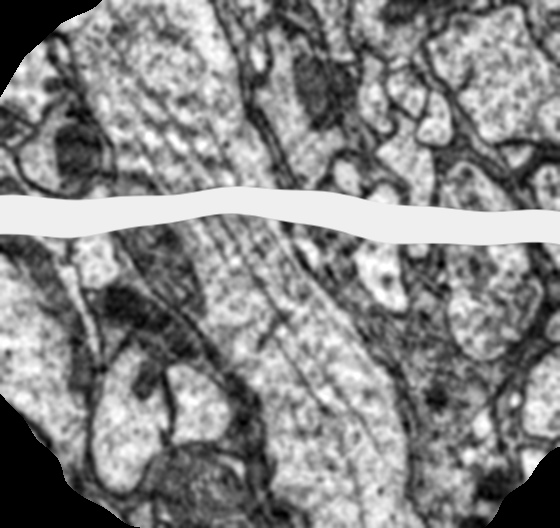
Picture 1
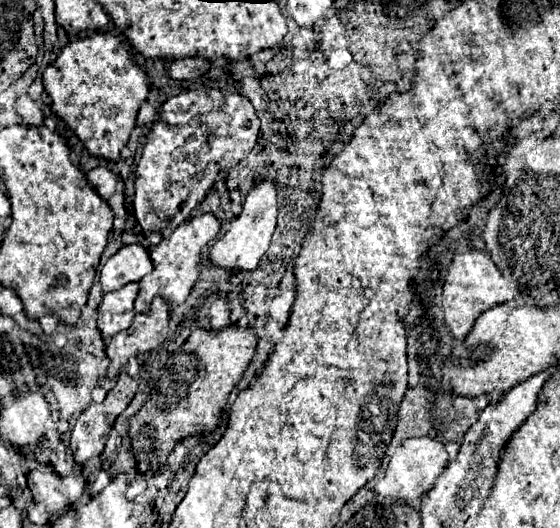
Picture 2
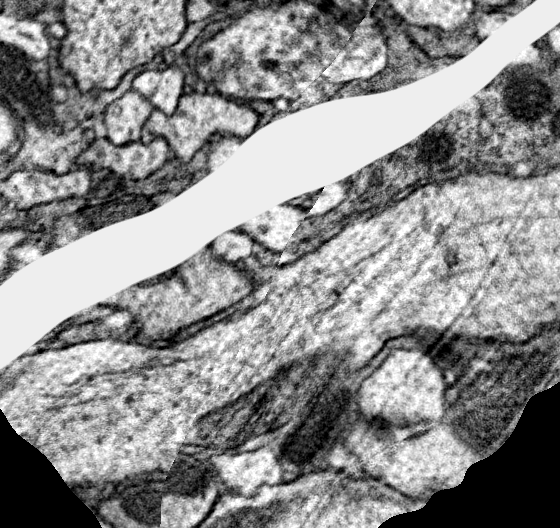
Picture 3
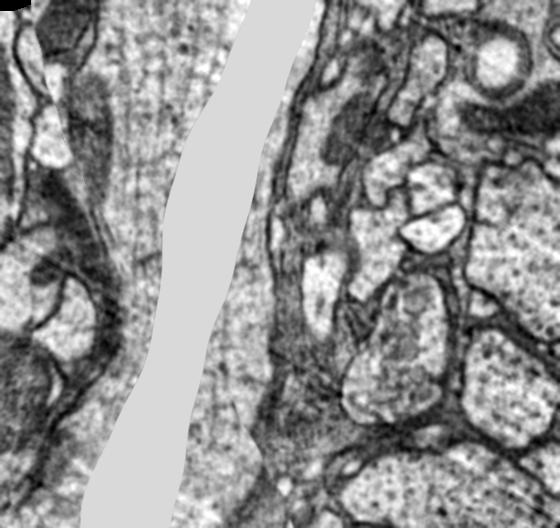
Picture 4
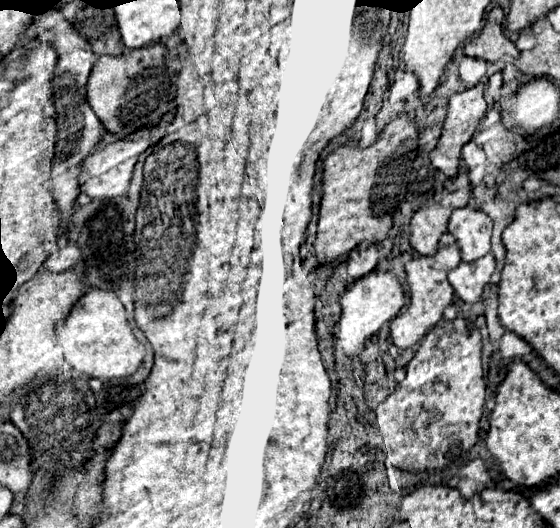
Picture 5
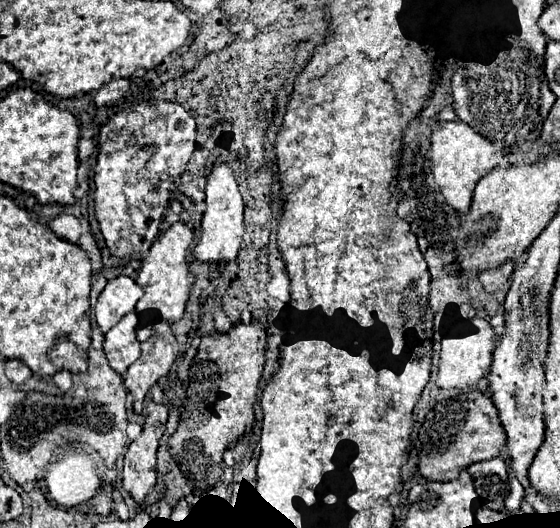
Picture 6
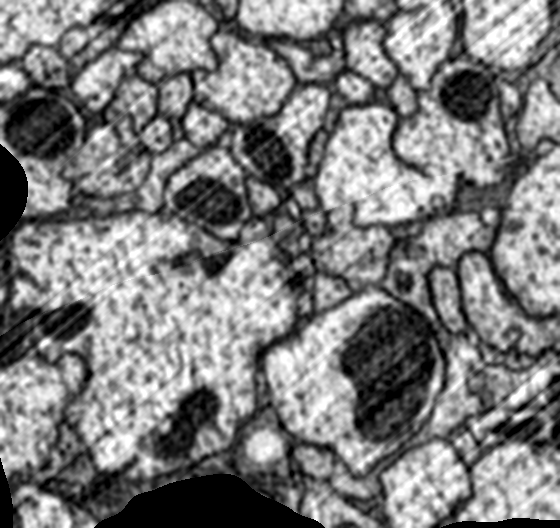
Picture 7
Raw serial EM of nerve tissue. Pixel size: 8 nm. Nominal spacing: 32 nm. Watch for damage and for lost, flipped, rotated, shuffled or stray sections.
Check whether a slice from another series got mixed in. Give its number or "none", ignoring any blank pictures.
7

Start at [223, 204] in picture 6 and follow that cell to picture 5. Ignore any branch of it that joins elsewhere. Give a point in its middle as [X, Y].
[376, 298]

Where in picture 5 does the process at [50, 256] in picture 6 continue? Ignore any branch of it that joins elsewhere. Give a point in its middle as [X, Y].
[550, 291]

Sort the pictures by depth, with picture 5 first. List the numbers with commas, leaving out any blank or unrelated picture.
5, 3, 1, 4, 2, 6

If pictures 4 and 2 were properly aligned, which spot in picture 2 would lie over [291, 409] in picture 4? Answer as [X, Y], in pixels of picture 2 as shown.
[311, 132]

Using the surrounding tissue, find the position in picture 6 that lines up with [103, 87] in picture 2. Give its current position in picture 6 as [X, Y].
[34, 138]

